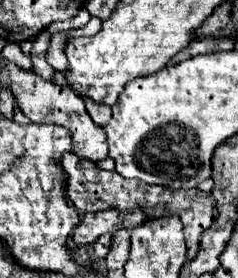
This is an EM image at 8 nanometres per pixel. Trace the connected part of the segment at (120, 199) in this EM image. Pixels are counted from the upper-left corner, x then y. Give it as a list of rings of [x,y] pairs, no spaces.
[[[65,152],[61,158],[63,170],[69,174],[67,178],[67,196],[73,200],[73,204],[81,212],[97,212],[97,210],[107,210],[107,208],[117,208],[117,210],[131,210],[135,206],[147,206],[143,208],[149,218],[155,216],[165,216],[165,214],[177,214],[181,216],[183,222],[183,232],[187,240],[187,258],[197,256],[199,250],[199,238],[201,234],[211,226],[215,220],[217,208],[211,196],[201,200],[199,190],[169,190],[167,186],[157,186],[157,184],[145,184],[141,180],[129,180],[121,178],[117,172],[107,172],[97,168],[97,164],[83,160],[71,152]]]

